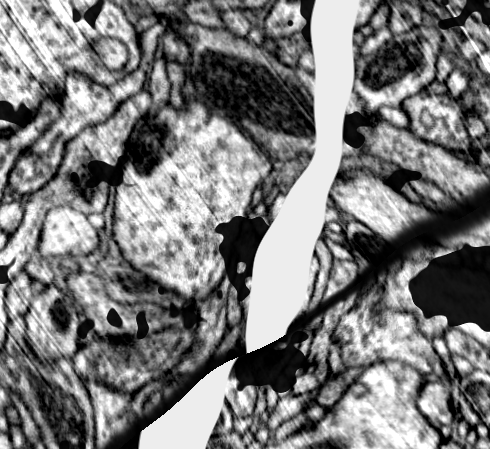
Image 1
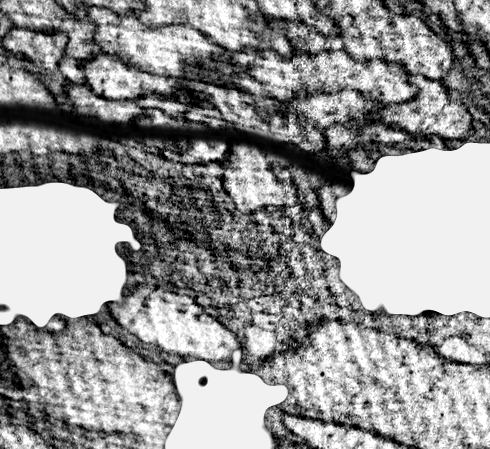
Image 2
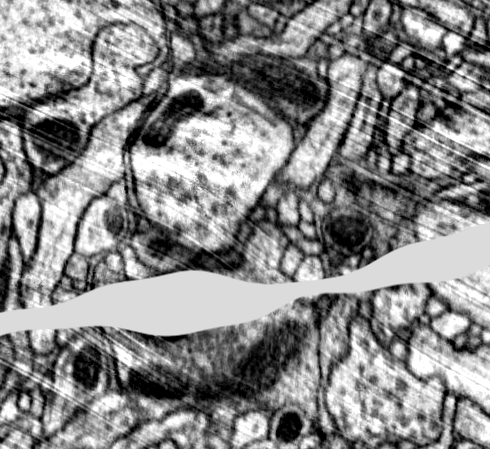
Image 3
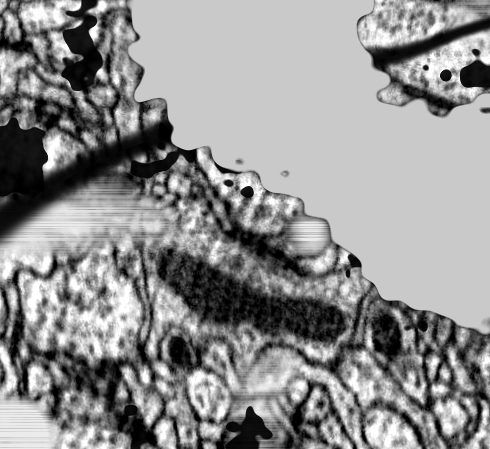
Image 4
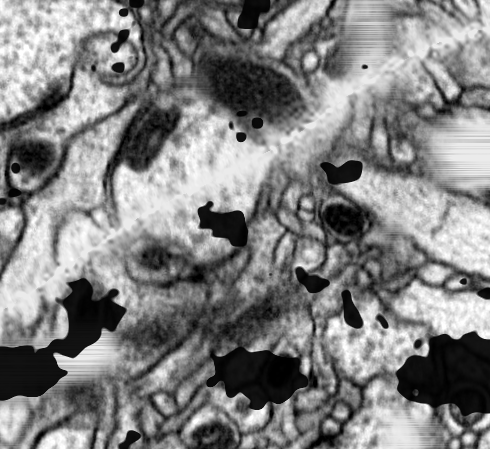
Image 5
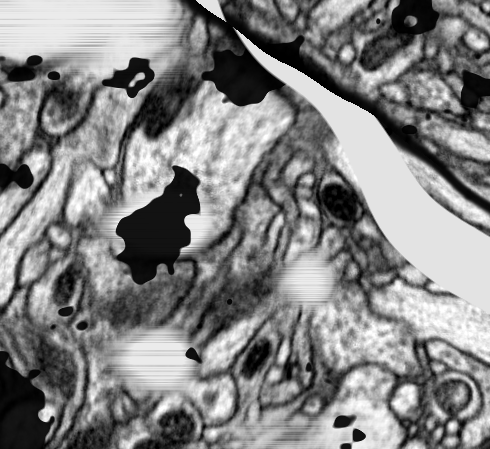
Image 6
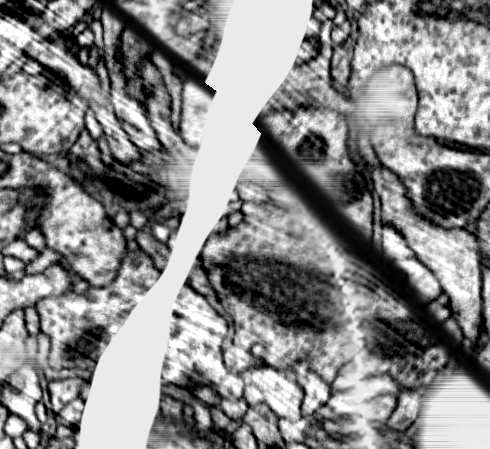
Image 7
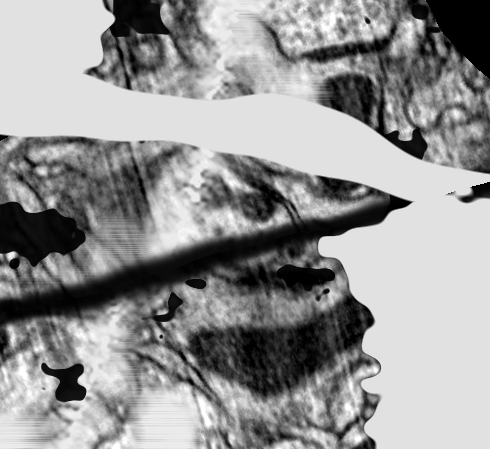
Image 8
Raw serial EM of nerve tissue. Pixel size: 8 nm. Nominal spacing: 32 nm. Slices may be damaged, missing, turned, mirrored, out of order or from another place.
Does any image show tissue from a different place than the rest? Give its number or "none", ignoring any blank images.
2

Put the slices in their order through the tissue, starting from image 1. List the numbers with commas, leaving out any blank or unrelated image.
1, 6, 5, 3, 4, 8, 7

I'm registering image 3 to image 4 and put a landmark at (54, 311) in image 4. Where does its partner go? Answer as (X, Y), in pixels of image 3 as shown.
(410, 409)

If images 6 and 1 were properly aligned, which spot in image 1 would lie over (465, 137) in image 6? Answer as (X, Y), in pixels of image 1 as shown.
(469, 180)

